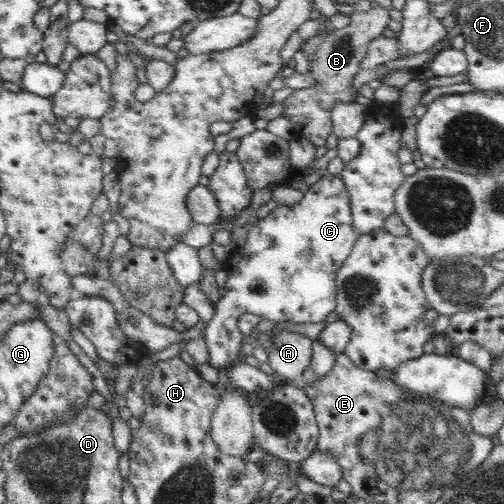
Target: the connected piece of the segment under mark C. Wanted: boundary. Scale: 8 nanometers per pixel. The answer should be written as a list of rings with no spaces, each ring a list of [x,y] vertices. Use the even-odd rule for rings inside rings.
[[[326,173],[320,177],[309,179],[308,190],[302,194],[302,197],[297,200],[295,204],[291,204],[291,206],[288,207],[277,206],[273,208],[268,215],[261,216],[261,219],[253,218],[249,222],[247,244],[241,247],[240,251],[231,259],[228,258],[225,260],[221,266],[221,269],[226,272],[226,280],[223,287],[225,289],[225,294],[218,298],[218,301],[214,304],[214,311],[211,320],[206,322],[204,325],[203,339],[208,352],[208,361],[206,363],[220,372],[222,368],[227,368],[230,364],[236,362],[237,359],[240,359],[238,351],[243,335],[239,332],[239,329],[237,329],[237,325],[235,324],[237,324],[239,316],[243,313],[257,314],[257,316],[260,316],[263,320],[274,320],[277,322],[285,322],[286,320],[289,320],[289,322],[299,322],[299,324],[301,324],[301,322],[321,322],[321,320],[324,320],[325,316],[327,316],[329,312],[333,311],[336,305],[335,273],[346,260],[358,235],[359,234],[352,227],[348,192],[343,182],[341,182],[339,175],[336,174],[333,175]]]

